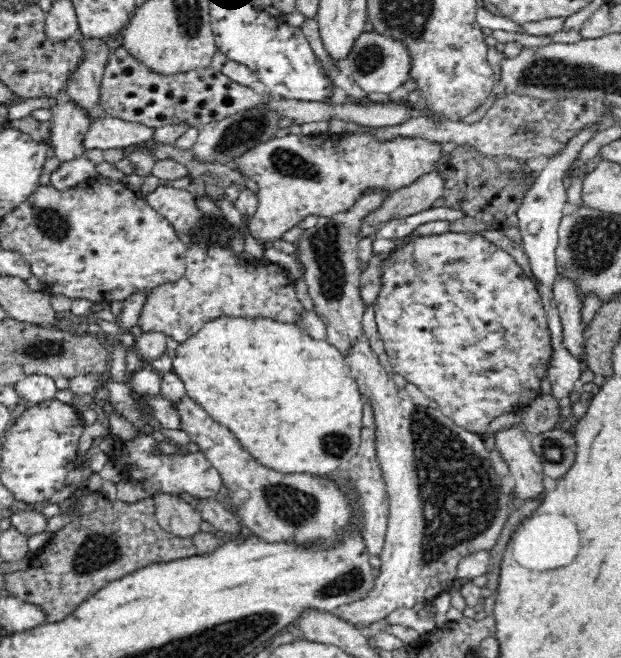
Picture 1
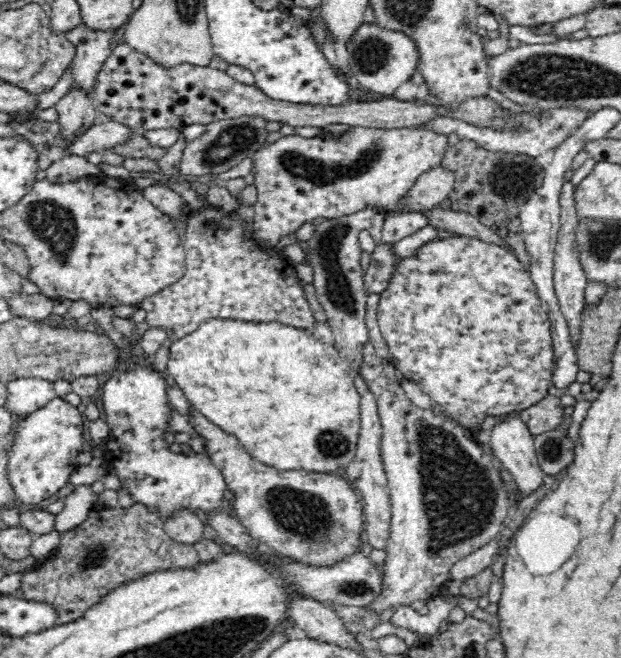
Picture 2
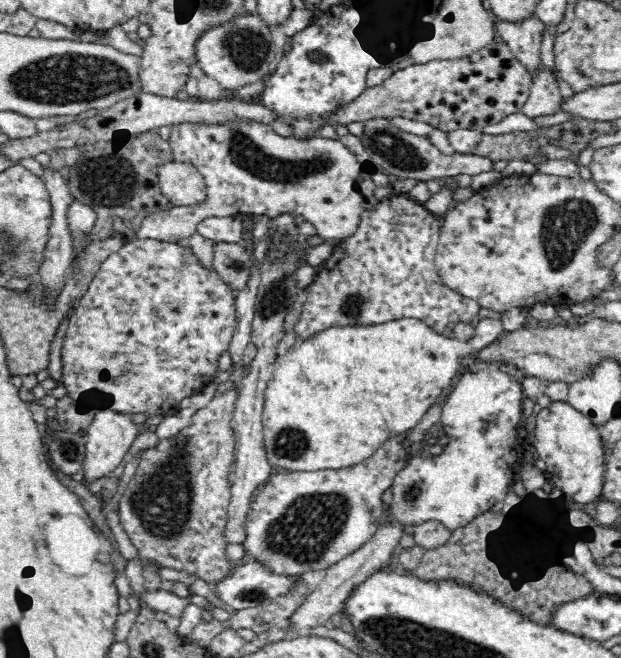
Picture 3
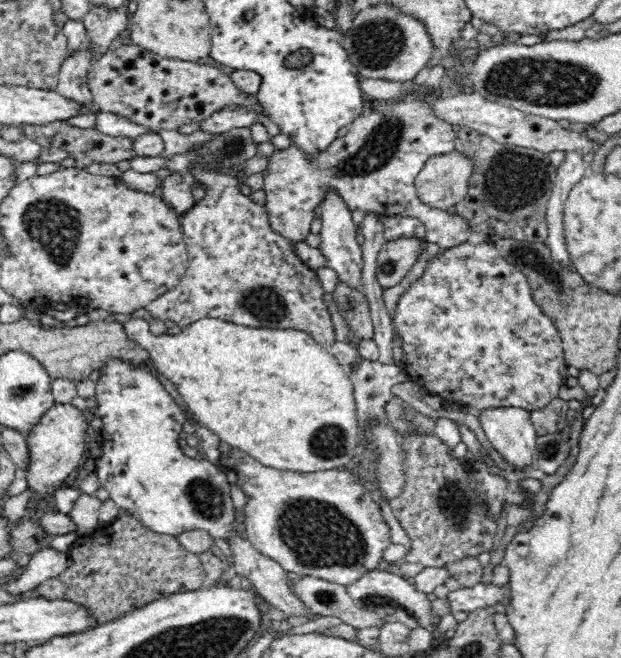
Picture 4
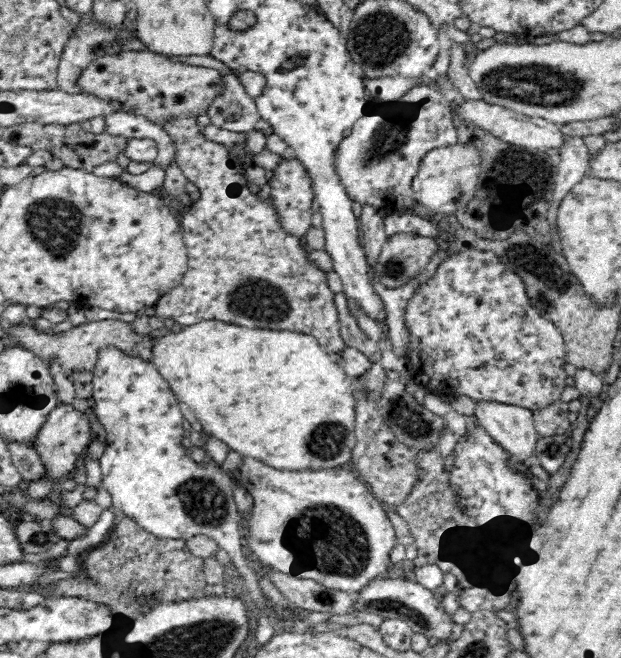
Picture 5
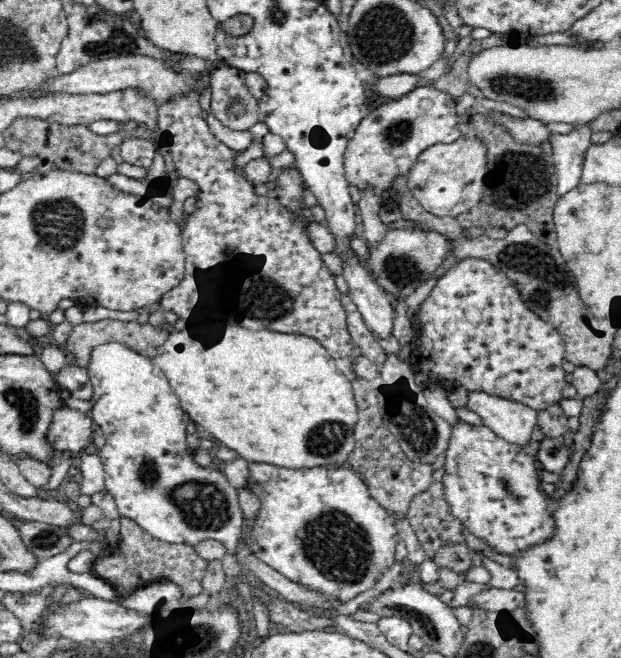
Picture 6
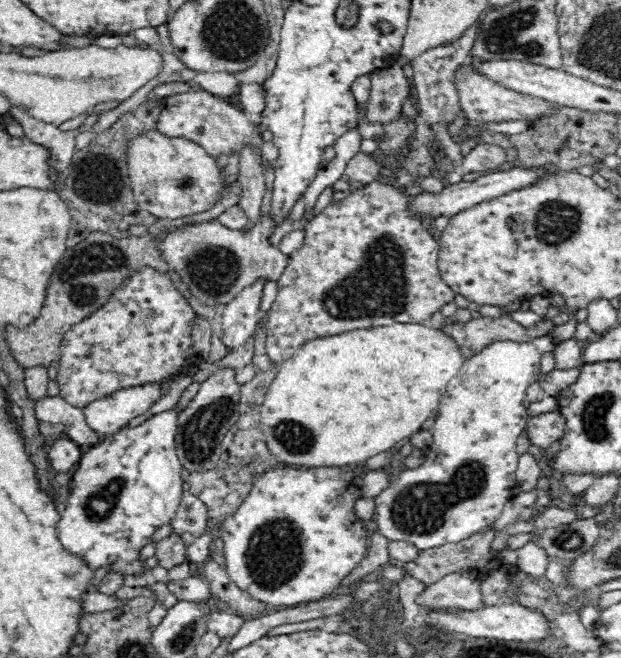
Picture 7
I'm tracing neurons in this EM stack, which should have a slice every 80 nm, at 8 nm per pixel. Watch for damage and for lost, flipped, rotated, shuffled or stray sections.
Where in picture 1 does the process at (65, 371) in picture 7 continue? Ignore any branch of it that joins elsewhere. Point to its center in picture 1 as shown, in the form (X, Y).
(461, 319)

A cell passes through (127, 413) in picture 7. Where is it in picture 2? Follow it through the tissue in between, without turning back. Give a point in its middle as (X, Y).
(513, 444)

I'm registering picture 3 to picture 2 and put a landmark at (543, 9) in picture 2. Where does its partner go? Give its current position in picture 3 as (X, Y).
(77, 9)

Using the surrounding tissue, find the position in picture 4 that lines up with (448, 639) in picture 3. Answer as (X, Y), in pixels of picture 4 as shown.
(172, 639)

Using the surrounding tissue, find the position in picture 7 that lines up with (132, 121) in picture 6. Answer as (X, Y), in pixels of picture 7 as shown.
(488, 121)

